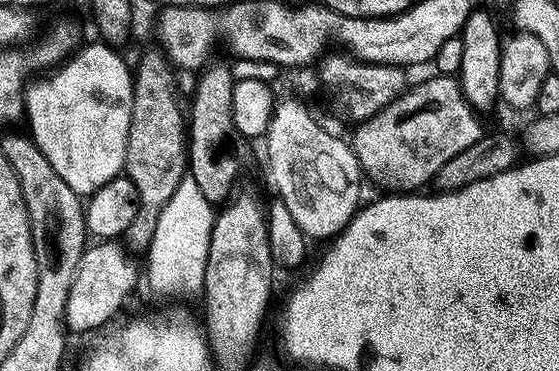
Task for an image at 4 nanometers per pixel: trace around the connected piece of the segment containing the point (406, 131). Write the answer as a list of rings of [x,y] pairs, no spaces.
[[[438,73],[432,74],[432,79],[427,79],[424,83],[419,83],[414,87],[414,85],[408,86],[404,90],[402,95],[396,97],[396,99],[389,105],[382,107],[377,114],[368,119],[362,120],[358,124],[359,127],[355,131],[355,136],[349,139],[349,144],[352,150],[355,152],[356,159],[359,162],[359,167],[362,171],[362,174],[368,179],[371,178],[373,182],[380,183],[381,186],[387,187],[388,192],[391,193],[415,193],[420,189],[423,189],[423,186],[430,184],[434,180],[438,171],[447,161],[452,160],[453,157],[457,156],[457,153],[462,153],[469,146],[473,145],[474,142],[477,142],[480,138],[485,135],[485,129],[482,125],[479,124],[480,116],[472,109],[471,106],[465,101],[463,97],[463,91],[459,88],[458,78],[454,75],[440,75]]]

